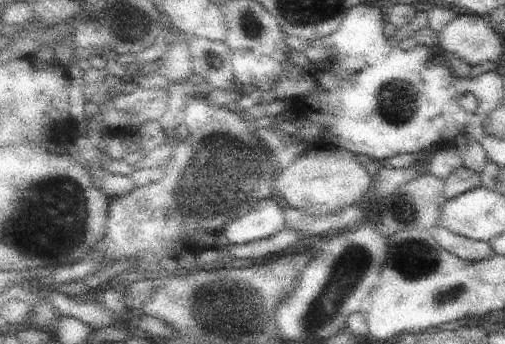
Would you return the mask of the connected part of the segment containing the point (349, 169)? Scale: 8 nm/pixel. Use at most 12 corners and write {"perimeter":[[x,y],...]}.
{"perimeter":[[335,145],[301,152],[274,189],[295,209],[364,205],[373,177]]}

